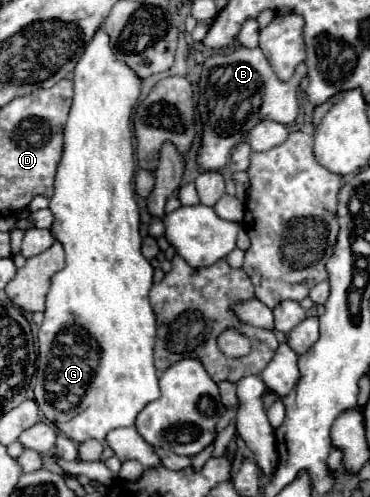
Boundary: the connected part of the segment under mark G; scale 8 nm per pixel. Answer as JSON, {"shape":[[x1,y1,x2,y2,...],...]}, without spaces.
{"shape":[[99,28,93,36,93,40,87,44,81,60,77,62,73,70,75,78,75,96,73,96,73,106,69,112,69,120,63,130,63,156,57,166,57,176,55,176,55,194,49,200,49,210,55,216,55,222,51,226,51,234,55,240,59,240,65,248,65,268,57,272,51,280,51,288,47,294,47,308,45,308,45,320,39,328,39,366,35,372,35,402,39,404,39,410,45,414,47,420,51,420,65,436,69,436,75,442,85,442,89,438,95,438,99,442,105,442,105,434,113,428,121,426,133,426,137,414,151,402,161,396,159,384,157,384,157,370,153,366,153,346,155,346,155,332,157,332,157,322,153,308,149,304,149,290,151,290,151,276,153,268,141,254,141,234,139,234,139,206,135,201,135,190,133,186,133,174,135,174,135,158,133,158,133,144,131,144,131,112,133,106,139,100,141,94,141,78,133,72,131,66,125,62,117,60,113,56,113,48,109,44,109,34]]}

